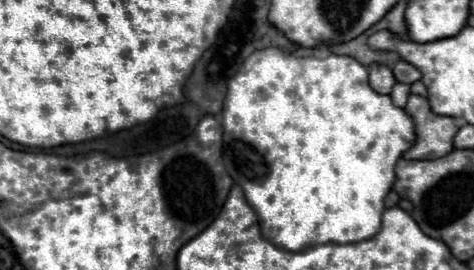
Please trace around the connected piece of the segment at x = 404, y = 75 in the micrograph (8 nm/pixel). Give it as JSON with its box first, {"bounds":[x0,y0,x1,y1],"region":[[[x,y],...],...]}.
{"bounds":[393,60,421,84],"region":[[[405,60],[395,62],[393,74],[395,74],[397,82],[403,82],[403,84],[413,84],[413,82],[417,82],[417,80],[421,78],[421,72],[419,72],[417,68],[413,68],[413,66],[411,66],[409,62],[405,62]]]}

